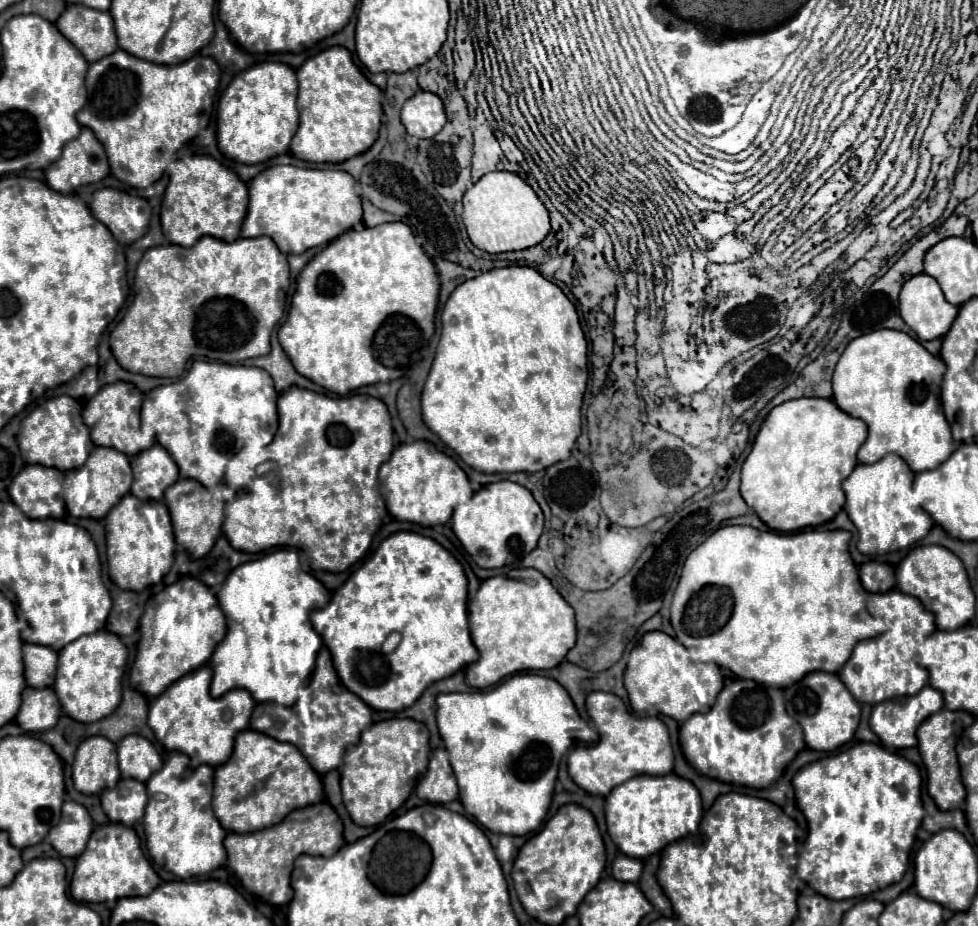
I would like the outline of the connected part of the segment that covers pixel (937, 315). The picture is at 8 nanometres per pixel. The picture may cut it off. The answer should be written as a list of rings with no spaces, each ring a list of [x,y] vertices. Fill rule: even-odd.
[[[917,274],[913,278],[909,278],[899,294],[899,314],[903,318],[903,322],[917,334],[919,340],[935,340],[945,336],[945,332],[951,328],[955,316],[957,316],[957,306],[949,304],[937,284],[935,278],[931,278],[929,274]]]

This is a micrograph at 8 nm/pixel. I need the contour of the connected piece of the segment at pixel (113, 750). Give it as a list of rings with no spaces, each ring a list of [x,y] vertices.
[[[105,736],[83,740],[75,752],[73,782],[83,794],[99,794],[119,780],[117,746]]]

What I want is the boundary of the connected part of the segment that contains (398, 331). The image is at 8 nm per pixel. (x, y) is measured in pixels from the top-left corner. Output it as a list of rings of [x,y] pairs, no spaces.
[[[389,222],[359,232],[347,230],[315,254],[301,270],[289,316],[279,328],[279,342],[301,376],[335,394],[347,394],[367,384],[389,382],[401,378],[407,368],[423,358],[423,350],[435,332],[437,296],[437,270],[415,242],[407,224]]]

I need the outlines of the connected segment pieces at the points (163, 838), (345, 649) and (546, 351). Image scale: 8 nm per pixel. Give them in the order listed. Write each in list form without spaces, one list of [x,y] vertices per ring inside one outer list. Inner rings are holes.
[[[181,752],[169,754],[163,768],[155,772],[145,784],[149,788],[149,804],[145,808],[145,836],[147,850],[153,862],[175,876],[187,880],[193,876],[203,876],[225,864],[223,840],[227,832],[217,822],[211,810],[213,792],[213,768],[199,764],[189,774],[187,768],[191,758]]]
[[[395,532],[385,538],[377,552],[335,590],[331,602],[313,612],[311,622],[329,648],[341,682],[375,710],[399,712],[409,708],[429,684],[455,674],[479,658],[469,632],[467,576],[463,566],[439,542],[415,532]],[[391,632],[399,632],[403,638],[391,654],[385,654],[381,644]]]
[[[507,266],[507,268],[493,268],[489,272],[481,272],[479,276],[465,280],[459,284],[441,314],[441,340],[437,344],[435,360],[431,366],[431,372],[427,376],[423,394],[421,394],[421,410],[423,410],[423,422],[433,430],[459,458],[469,464],[471,468],[487,474],[495,472],[537,472],[549,468],[549,464],[555,464],[557,460],[565,460],[571,454],[571,448],[575,440],[581,434],[581,404],[583,404],[583,392],[587,386],[587,340],[579,324],[577,308],[573,302],[563,294],[563,290],[543,278],[537,270],[529,266]]]

